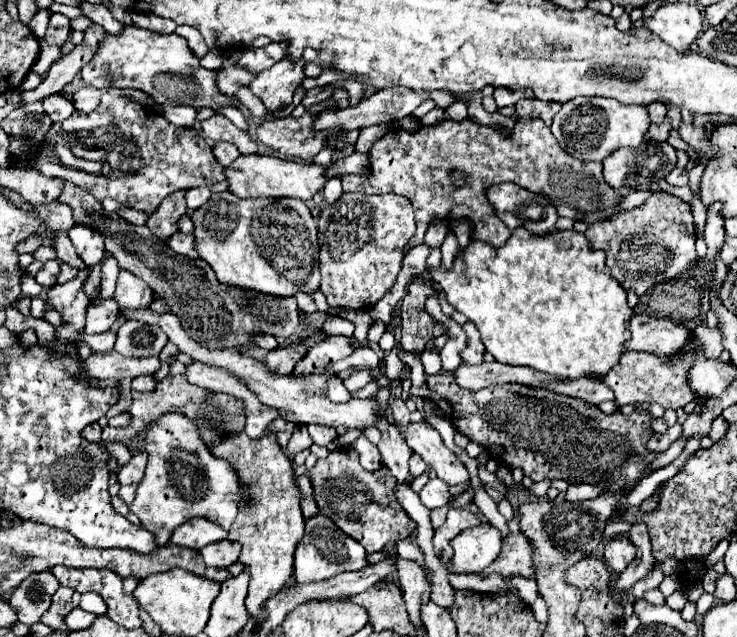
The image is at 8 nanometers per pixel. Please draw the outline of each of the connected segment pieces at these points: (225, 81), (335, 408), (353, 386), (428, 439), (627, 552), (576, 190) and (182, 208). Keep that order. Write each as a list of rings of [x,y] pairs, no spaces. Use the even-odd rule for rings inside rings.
[[[229,66],[229,68],[219,70],[217,88],[221,88],[221,92],[225,92],[225,96],[233,96],[235,90],[239,90],[241,86],[247,86],[253,78],[255,78],[255,74],[247,72],[245,68]]]
[[[143,308],[143,310],[129,310],[125,312],[125,318],[135,318],[135,320],[141,320],[145,324],[157,324],[161,326],[163,332],[167,332],[169,340],[185,354],[189,354],[193,360],[197,362],[207,362],[207,364],[215,364],[215,366],[221,366],[225,370],[231,370],[233,374],[237,374],[243,382],[247,382],[247,386],[259,396],[259,400],[271,408],[275,408],[279,412],[279,416],[287,422],[293,422],[293,424],[323,424],[323,426],[345,426],[345,428],[359,428],[359,426],[373,426],[375,424],[375,406],[373,400],[359,400],[359,398],[353,398],[345,404],[335,404],[335,402],[329,402],[323,394],[325,390],[325,380],[331,378],[331,376],[337,376],[334,373],[326,374],[311,374],[311,376],[277,376],[273,372],[269,372],[265,368],[263,362],[243,354],[239,348],[225,348],[225,350],[209,350],[205,346],[199,346],[195,340],[191,340],[189,336],[185,336],[185,330],[181,328],[179,324],[179,318],[175,314],[157,314],[149,308]]]
[[[361,368],[359,372],[353,372],[349,378],[345,378],[343,384],[345,384],[345,388],[347,388],[349,392],[355,392],[355,390],[363,388],[363,386],[365,386],[367,382],[371,382],[371,380],[375,380],[375,374],[371,374],[369,370]]]
[[[395,422],[395,426],[399,428],[407,446],[415,454],[419,454],[425,464],[429,464],[437,472],[441,480],[445,480],[447,484],[465,484],[469,480],[465,464],[443,444],[439,432],[433,426],[429,426],[427,422],[411,422],[407,426]]]
[[[615,536],[605,546],[605,562],[611,570],[623,572],[629,562],[635,558],[635,546],[627,540],[627,536]]]
[[[519,118],[511,134],[503,134],[497,128],[475,124],[473,120],[463,122],[451,122],[443,120],[437,126],[421,126],[417,132],[407,132],[403,128],[389,130],[383,138],[379,138],[371,150],[369,150],[369,162],[371,172],[369,176],[343,176],[343,192],[363,192],[363,194],[401,194],[405,196],[413,208],[415,208],[415,220],[417,220],[417,232],[409,246],[423,244],[423,236],[431,224],[431,220],[447,220],[453,218],[465,218],[471,222],[471,240],[481,240],[487,244],[493,244],[495,248],[505,244],[511,236],[511,230],[495,216],[493,208],[487,204],[485,190],[499,182],[515,182],[523,188],[529,188],[529,192],[549,198],[549,202],[557,208],[559,216],[571,218],[571,220],[585,220],[587,224],[605,220],[611,214],[615,214],[615,202],[621,198],[611,186],[605,184],[601,174],[601,162],[583,162],[573,156],[569,156],[551,134],[549,126],[539,118]],[[451,170],[463,170],[467,174],[467,184],[463,188],[453,188],[449,172]]]
[[[173,192],[173,196],[167,196],[161,206],[157,208],[155,214],[149,216],[147,220],[147,228],[163,242],[169,240],[169,236],[173,236],[173,232],[177,232],[177,222],[179,218],[187,212],[187,204],[185,204],[185,192]]]

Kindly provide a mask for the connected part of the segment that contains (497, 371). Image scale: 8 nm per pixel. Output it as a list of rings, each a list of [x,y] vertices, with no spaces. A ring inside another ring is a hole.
[[[483,362],[479,366],[461,364],[455,370],[455,382],[465,390],[481,390],[493,384],[505,384],[505,382],[517,382],[517,384],[539,384],[543,380],[555,380],[553,376],[547,376],[543,372],[533,372],[531,368],[523,366],[507,366],[499,362]]]

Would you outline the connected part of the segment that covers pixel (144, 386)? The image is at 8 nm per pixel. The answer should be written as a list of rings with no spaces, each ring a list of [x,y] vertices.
[[[139,376],[133,380],[133,388],[141,390],[141,392],[153,392],[155,386],[157,386],[157,382],[151,376]]]

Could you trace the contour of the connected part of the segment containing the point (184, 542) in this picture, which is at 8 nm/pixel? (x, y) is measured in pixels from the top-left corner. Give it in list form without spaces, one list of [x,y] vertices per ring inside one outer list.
[[[193,518],[187,520],[185,524],[181,524],[173,536],[171,542],[177,546],[185,546],[185,548],[193,548],[193,550],[201,550],[207,544],[219,542],[227,538],[227,530],[223,530],[221,526],[205,520],[205,518]]]

